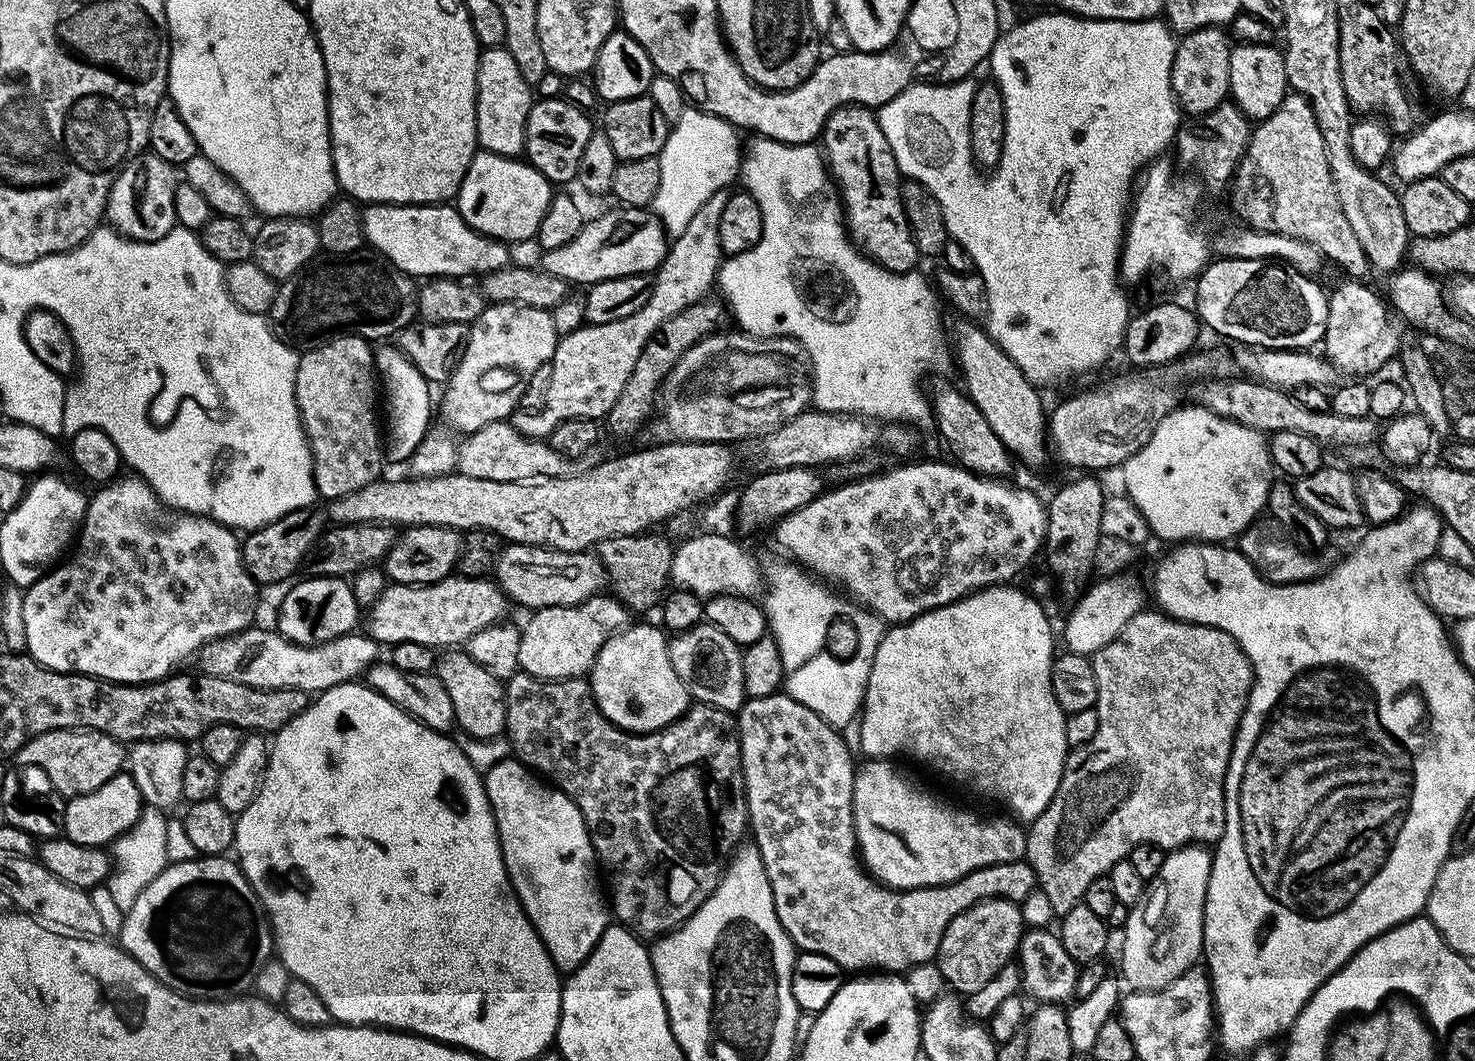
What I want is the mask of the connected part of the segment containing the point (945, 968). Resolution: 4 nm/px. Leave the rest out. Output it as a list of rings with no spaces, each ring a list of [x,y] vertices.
[[[983,900],[970,910],[958,914],[950,926],[946,926],[946,934],[942,934],[942,946],[938,953],[938,963],[944,983],[949,989],[960,994],[967,994],[974,990],[982,990],[986,982],[990,982],[988,962],[990,960],[1008,960],[998,954],[1017,955],[1017,948],[1021,936],[1026,931],[1023,916],[1020,913],[1020,904],[1015,900]]]

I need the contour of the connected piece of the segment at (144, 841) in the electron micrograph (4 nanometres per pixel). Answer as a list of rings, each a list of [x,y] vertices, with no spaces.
[[[145,807],[140,813],[138,822],[126,834],[122,834],[110,845],[110,871],[106,881],[108,896],[120,914],[128,912],[134,907],[134,902],[162,874],[162,870],[170,863],[168,857],[168,820],[163,811],[158,808]]]

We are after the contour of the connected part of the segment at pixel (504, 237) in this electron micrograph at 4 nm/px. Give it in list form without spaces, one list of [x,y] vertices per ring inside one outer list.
[[[480,150],[472,157],[454,204],[461,218],[483,236],[505,242],[531,241],[553,195],[554,185],[523,159]]]

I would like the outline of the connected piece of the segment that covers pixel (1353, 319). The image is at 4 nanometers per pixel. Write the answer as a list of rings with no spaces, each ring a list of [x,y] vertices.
[[[1364,282],[1348,283],[1352,284],[1331,289],[1322,352],[1337,373],[1345,372],[1348,378],[1366,378],[1364,376],[1378,371],[1391,356],[1393,359],[1399,353],[1402,336],[1396,329],[1397,321],[1389,305],[1383,299],[1380,301]]]

